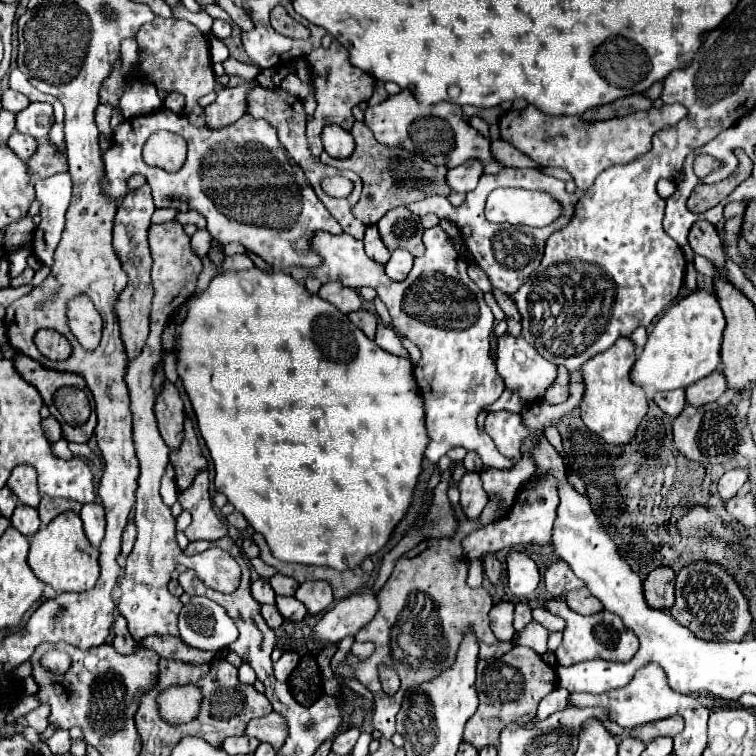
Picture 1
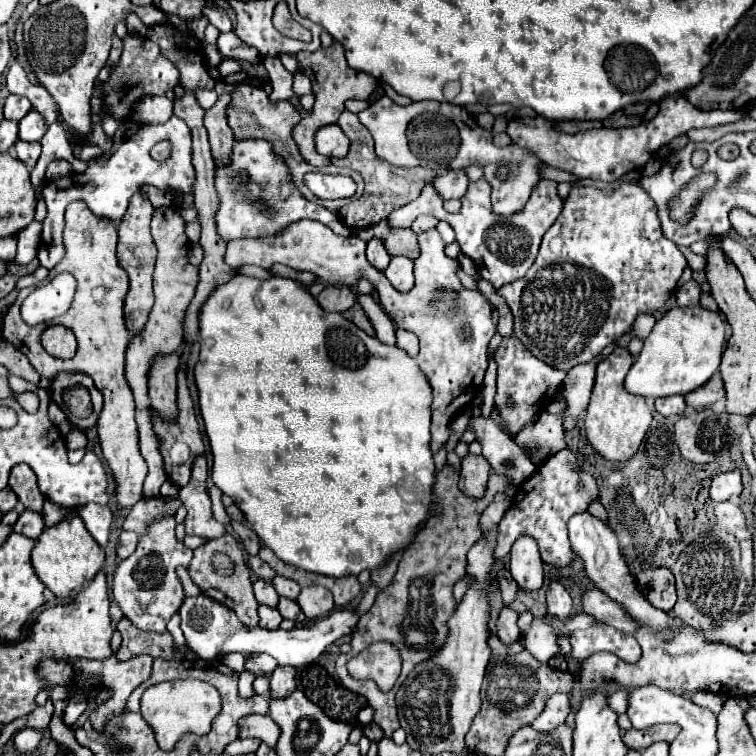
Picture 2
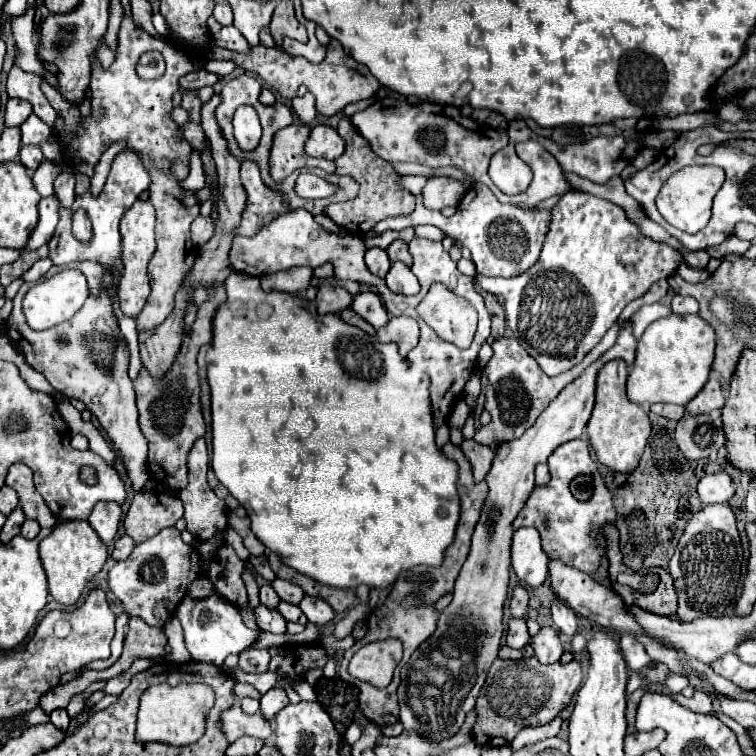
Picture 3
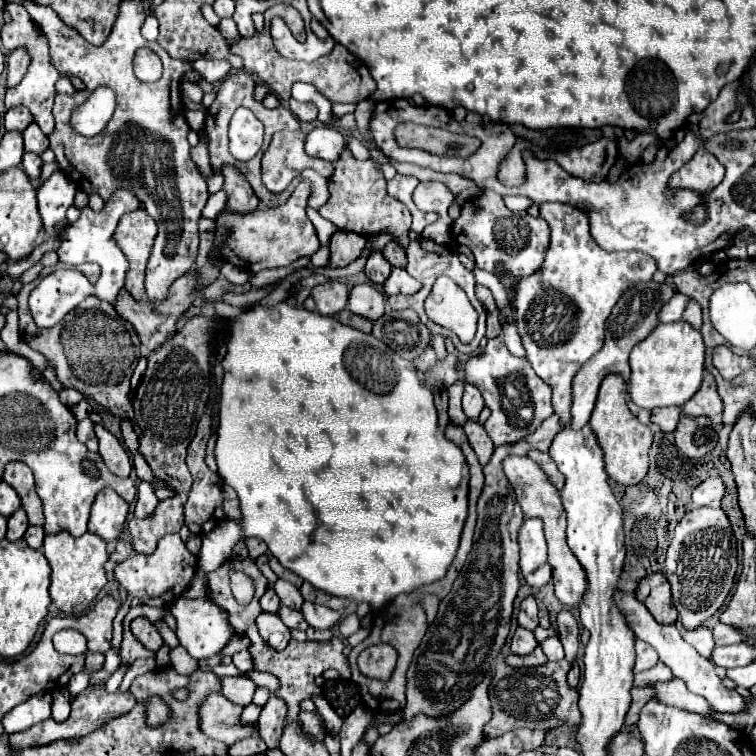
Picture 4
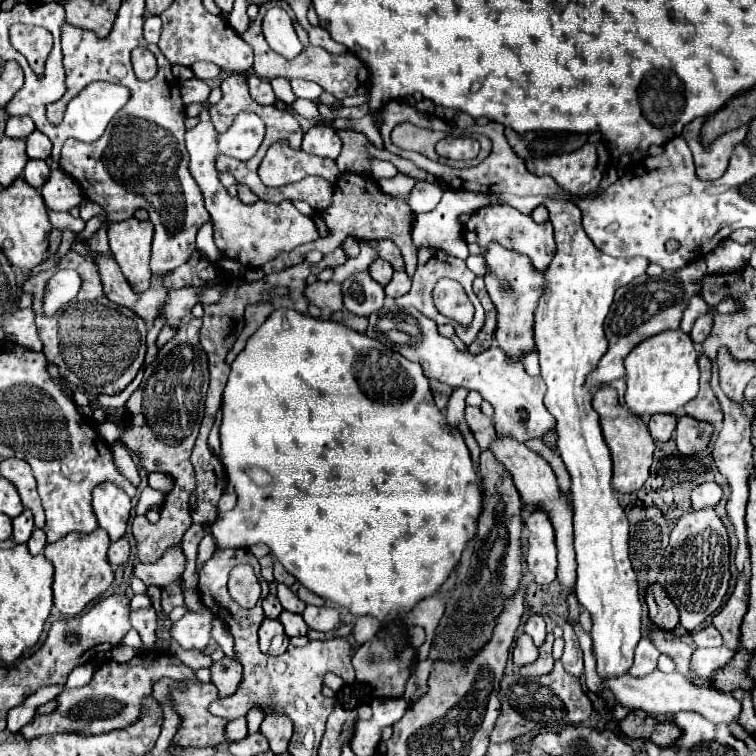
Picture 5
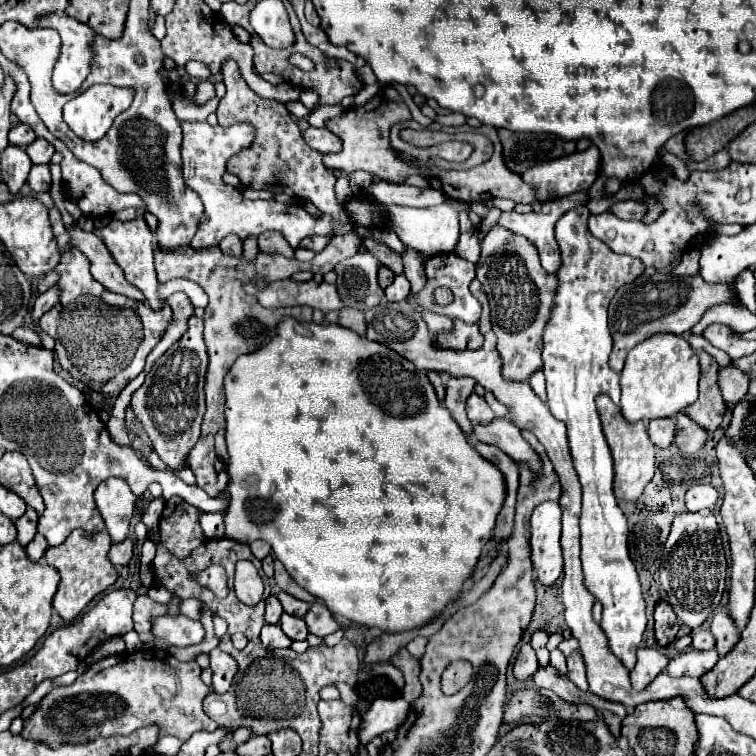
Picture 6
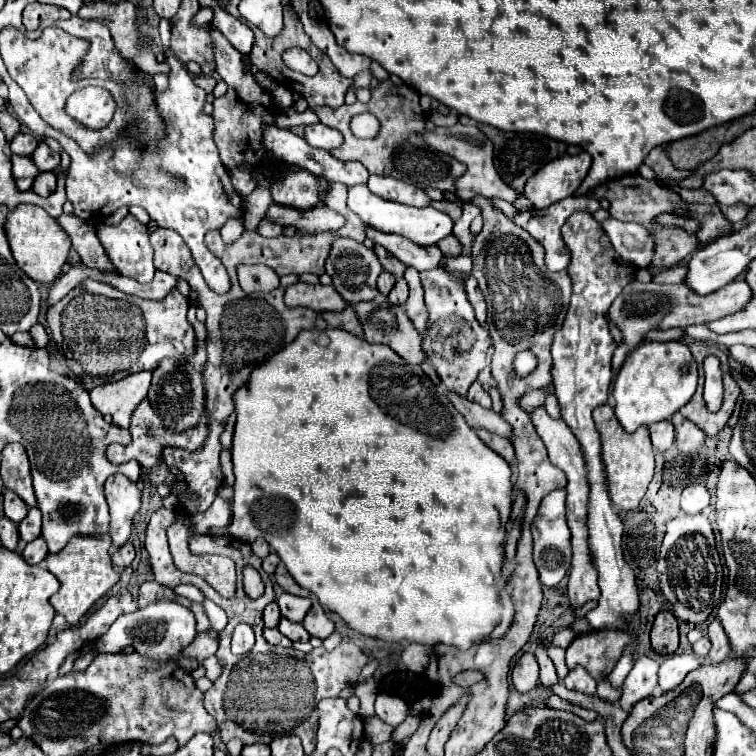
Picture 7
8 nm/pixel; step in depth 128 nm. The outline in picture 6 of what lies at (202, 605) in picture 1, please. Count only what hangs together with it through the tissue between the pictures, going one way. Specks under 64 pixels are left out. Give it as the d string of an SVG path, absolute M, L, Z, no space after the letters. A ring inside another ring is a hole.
M158 616L152 618L152 642L154 648L168 650L172 646L192 646L200 644L204 638L204 628L198 620L178 616Z

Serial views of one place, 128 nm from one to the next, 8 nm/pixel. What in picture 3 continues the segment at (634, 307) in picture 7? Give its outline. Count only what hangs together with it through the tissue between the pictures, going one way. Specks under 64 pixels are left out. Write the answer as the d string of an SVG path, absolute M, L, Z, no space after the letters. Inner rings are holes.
M626 320L620 326L616 344L592 362L578 378L574 378L538 416L536 424L524 432L524 436L500 444L486 478L490 492L472 536L470 554L456 578L452 592L454 598L440 612L436 632L420 644L402 668L398 698L404 730L416 730L432 740L444 740L460 730L466 712L476 706L478 692L486 680L490 664L498 658L500 640L504 636L504 602L508 598L510 544L514 532L512 520L516 520L532 488L536 488L534 466L538 462L546 462L560 444L582 436L594 408L598 370L610 360L624 360L630 366L634 362L634 354L636 338L632 336L630 320Z

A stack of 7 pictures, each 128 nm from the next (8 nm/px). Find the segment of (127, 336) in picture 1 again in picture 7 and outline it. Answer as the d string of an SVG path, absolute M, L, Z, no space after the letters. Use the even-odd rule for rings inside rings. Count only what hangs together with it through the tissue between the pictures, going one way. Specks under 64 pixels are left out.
M128 214L116 226L100 224L96 228L96 234L118 274L130 276L144 284L148 284L154 278L156 268L152 264L148 228L140 224L132 214Z

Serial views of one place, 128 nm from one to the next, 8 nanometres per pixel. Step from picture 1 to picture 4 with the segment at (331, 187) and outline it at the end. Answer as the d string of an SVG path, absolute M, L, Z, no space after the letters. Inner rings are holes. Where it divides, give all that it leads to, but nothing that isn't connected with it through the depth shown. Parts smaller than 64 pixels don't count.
M302 180L300 186L288 198L288 202L282 206L276 206L276 208L260 206L248 214L238 214L222 208L222 212L216 218L216 224L230 230L230 234L226 234L220 242L222 258L246 270L248 274L256 274L264 268L288 266L300 256L312 256L320 248L320 242L312 222L306 216L308 196L310 196L310 182ZM226 246L228 246L228 256L226 256Z

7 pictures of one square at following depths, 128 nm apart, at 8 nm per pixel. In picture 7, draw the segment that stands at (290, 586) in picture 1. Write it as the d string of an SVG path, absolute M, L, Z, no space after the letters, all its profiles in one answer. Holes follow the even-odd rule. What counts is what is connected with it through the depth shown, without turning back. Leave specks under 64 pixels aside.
M284 592L278 600L278 606L280 606L280 612L284 618L292 620L292 622L302 622L302 618L306 616L306 612L310 610L312 606L312 600L310 598L300 598L300 596L292 596L288 592Z

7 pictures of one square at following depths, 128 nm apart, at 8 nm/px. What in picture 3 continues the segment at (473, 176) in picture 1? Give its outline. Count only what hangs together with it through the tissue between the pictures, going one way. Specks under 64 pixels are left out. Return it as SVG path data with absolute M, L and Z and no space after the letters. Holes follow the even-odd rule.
M428 178L422 188L422 202L426 208L442 210L446 206L458 206L464 192L462 182L454 178Z

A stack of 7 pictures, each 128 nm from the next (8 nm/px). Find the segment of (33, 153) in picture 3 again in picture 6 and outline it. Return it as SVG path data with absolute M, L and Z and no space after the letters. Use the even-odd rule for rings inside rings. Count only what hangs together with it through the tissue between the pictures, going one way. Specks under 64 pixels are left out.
M34 166L30 170L30 176L28 176L28 186L34 190L34 192L50 192L50 170L48 166Z

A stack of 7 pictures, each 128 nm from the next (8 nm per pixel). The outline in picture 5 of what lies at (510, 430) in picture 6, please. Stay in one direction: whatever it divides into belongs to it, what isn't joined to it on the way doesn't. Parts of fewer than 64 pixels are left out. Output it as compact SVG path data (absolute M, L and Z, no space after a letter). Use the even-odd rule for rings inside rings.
M496 436L496 440L492 440L490 444L490 450L494 452L496 460L502 462L512 474L514 486L520 492L522 500L528 504L538 504L542 510L550 514L552 526L556 530L556 546L558 546L558 580L566 588L572 588L576 584L576 558L572 546L572 510L568 508L568 496L562 494L556 484L556 476L550 464L542 456L536 456L530 448L526 448L526 444L516 442L510 436Z

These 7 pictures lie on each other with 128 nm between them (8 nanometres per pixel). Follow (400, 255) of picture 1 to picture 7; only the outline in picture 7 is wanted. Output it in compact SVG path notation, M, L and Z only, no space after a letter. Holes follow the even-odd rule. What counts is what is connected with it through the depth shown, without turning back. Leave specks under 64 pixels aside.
M400 278L400 280L396 282L396 286L392 288L392 292L388 294L388 300L390 300L392 304L404 304L406 298L408 298L408 284L406 284L404 278Z

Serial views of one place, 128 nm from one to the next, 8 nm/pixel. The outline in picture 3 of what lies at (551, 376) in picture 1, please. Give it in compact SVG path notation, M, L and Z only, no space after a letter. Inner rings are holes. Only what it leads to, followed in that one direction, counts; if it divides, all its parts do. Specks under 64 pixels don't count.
M662 279L652 285L649 291L641 298L631 301L620 314L618 321L605 334L601 342L599 342L580 363L580 366L560 374L560 376L546 376L540 366L536 364L536 360L532 360L532 356L528 356L524 352L524 348L514 340L514 338L500 338L494 340L492 344L492 358L490 362L484 366L484 374L488 376L488 386L486 386L486 400L484 400L484 408L492 414L490 424L482 426L480 430L476 430L474 440L480 444L492 444L492 440L500 440L500 442L508 442L514 438L520 438L528 428L532 428L532 424L536 422L536 418L540 416L540 412L558 396L558 392L576 378L578 372L585 370L592 362L595 362L606 350L612 347L617 340L618 332L622 322L628 320L636 311L644 304L653 304L658 302L666 295L669 290L669 284L666 279ZM520 386L524 388L528 400L530 400L530 408L520 408Z

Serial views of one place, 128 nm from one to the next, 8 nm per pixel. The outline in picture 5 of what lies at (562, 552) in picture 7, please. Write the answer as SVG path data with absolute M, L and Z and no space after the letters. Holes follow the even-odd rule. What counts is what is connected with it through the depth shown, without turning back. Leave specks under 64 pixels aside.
M536 510L526 518L526 564L536 584L550 584L556 578L556 540L548 512Z

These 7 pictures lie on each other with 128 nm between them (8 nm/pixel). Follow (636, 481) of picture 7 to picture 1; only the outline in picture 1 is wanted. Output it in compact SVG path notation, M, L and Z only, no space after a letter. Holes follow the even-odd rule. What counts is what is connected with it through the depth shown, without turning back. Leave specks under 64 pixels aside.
M620 338L616 340L616 344L612 348L608 348L608 352L600 352L600 356L588 360L582 366L582 374L584 374L584 398L580 404L580 414L584 424L598 434L604 442L612 444L612 446L620 446L620 444L628 444L642 418L648 412L648 402L646 402L646 394L640 386L632 384L630 380L630 370L636 362L636 352L634 352L634 344L630 338Z

